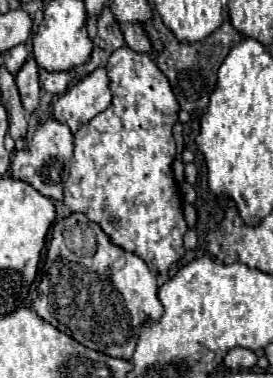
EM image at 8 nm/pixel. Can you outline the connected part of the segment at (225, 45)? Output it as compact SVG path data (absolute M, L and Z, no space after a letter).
M154 19L154 25L160 29L160 35L162 35L162 41L164 41L164 51L158 57L158 67L168 77L168 81L172 85L172 91L174 91L180 107L186 109L186 111L190 111L190 113L192 111L206 109L212 91L216 89L216 81L218 81L216 73L218 73L218 67L222 65L222 61L226 59L226 55L230 53L230 49L236 43L242 41L242 35L230 25L230 21L224 21L206 39L196 41L196 43L182 43L182 41L178 41L174 37L174 33L170 29L162 27L162 23L158 19Z

